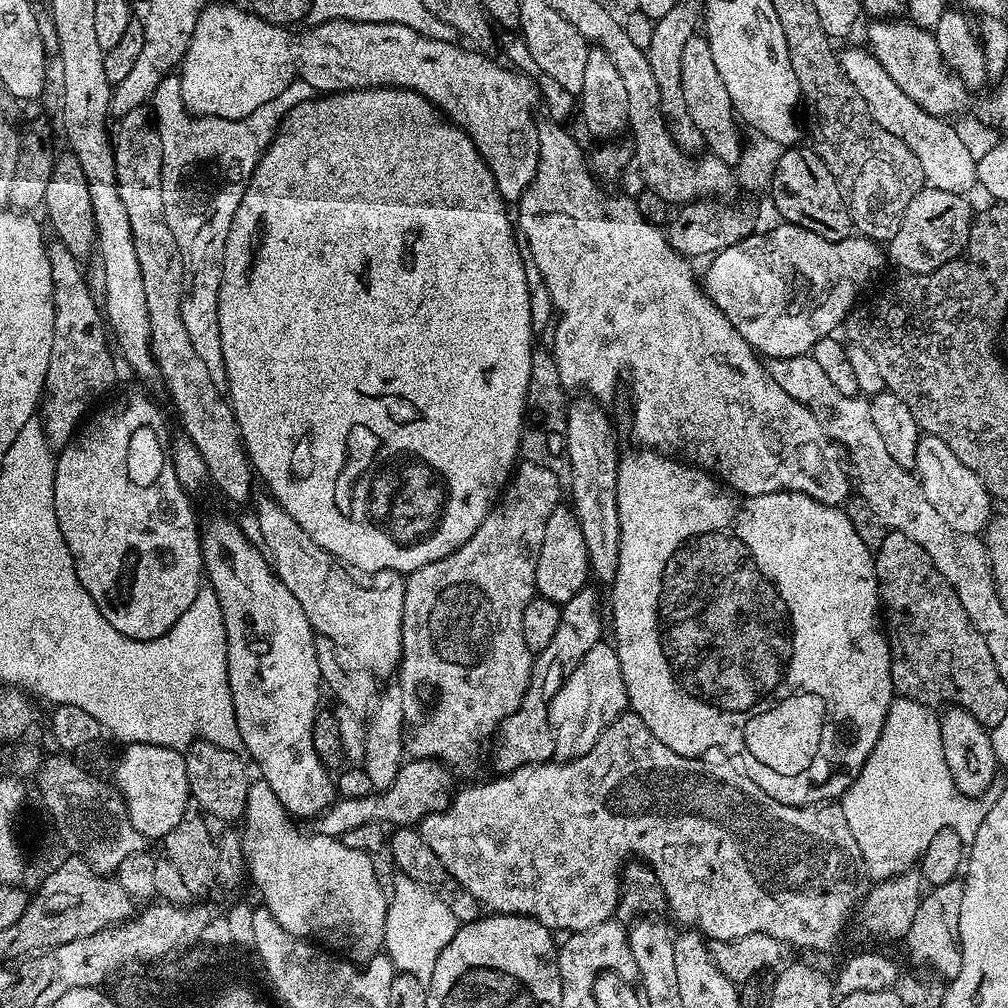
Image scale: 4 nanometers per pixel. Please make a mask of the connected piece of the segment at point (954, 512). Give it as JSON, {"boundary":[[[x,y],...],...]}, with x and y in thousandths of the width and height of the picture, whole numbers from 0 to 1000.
{"boundary":[[[914,432],[907,468],[923,502],[931,506],[931,511],[938,516],[938,522],[946,522],[946,526],[963,532],[975,529],[980,517],[986,511],[985,493],[980,491],[978,482],[970,474],[970,470],[966,470],[966,466],[950,458],[950,454],[942,446],[942,442],[935,438],[935,435]]]}

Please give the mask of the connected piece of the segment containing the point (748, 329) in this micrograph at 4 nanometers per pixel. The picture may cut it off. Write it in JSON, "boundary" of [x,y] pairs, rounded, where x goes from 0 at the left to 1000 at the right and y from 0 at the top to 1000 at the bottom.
{"boundary":[[[774,220],[771,221],[771,223],[771,226],[766,226],[763,230],[751,229],[747,233],[739,234],[737,238],[733,238],[728,244],[720,244],[715,250],[709,251],[709,253],[701,259],[701,262],[703,262],[702,267],[698,270],[698,274],[696,270],[696,285],[698,291],[712,304],[712,308],[716,308],[716,312],[720,312],[724,323],[728,323],[728,327],[732,327],[732,331],[736,331],[736,335],[740,335],[740,339],[748,348],[755,354],[761,355],[761,353],[763,353],[766,359],[777,359],[789,353],[803,352],[808,343],[808,339],[826,332],[826,330],[830,328],[828,325],[832,326],[834,322],[836,322],[837,318],[841,316],[842,310],[845,309],[847,303],[850,301],[851,295],[849,295],[849,293],[860,284],[861,277],[863,277],[876,262],[879,262],[879,254],[874,247],[873,251],[872,248],[869,247],[872,245],[860,236],[820,238],[812,232],[808,232],[804,228],[794,226],[791,222]]]}

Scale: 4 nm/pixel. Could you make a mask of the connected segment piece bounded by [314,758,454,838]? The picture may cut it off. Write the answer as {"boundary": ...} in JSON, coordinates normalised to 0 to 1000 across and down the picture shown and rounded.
{"boundary":[[[406,753],[395,764],[395,772],[385,782],[371,784],[359,792],[334,792],[325,803],[313,811],[313,824],[319,829],[339,831],[354,819],[363,815],[382,819],[413,819],[428,806],[437,806],[444,801],[449,789],[449,763],[436,754]]]}

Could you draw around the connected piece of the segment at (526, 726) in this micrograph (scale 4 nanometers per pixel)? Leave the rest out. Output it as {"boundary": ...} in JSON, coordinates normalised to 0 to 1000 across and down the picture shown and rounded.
{"boundary":[[[579,582],[576,587],[569,589],[569,593],[565,593],[565,597],[559,599],[554,625],[550,628],[550,633],[546,633],[546,641],[531,648],[526,677],[516,703],[509,710],[503,710],[490,730],[492,743],[488,746],[488,758],[493,762],[493,767],[503,768],[523,758],[542,758],[551,751],[548,721],[544,715],[544,698],[559,681],[560,674],[571,664],[571,657],[579,652],[579,647],[597,635],[595,595],[586,583]]]}

